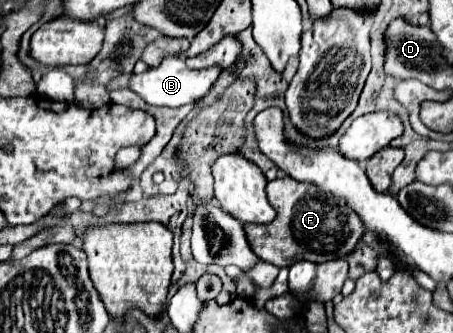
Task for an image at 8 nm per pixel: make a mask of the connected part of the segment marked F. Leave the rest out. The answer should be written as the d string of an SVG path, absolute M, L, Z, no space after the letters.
M281 176L269 182L269 204L277 212L277 220L267 226L245 224L245 232L253 252L263 262L275 264L277 268L289 268L299 260L321 264L343 258L355 250L367 232L359 214L347 204L347 200L321 192L313 184L297 182L291 176Z

